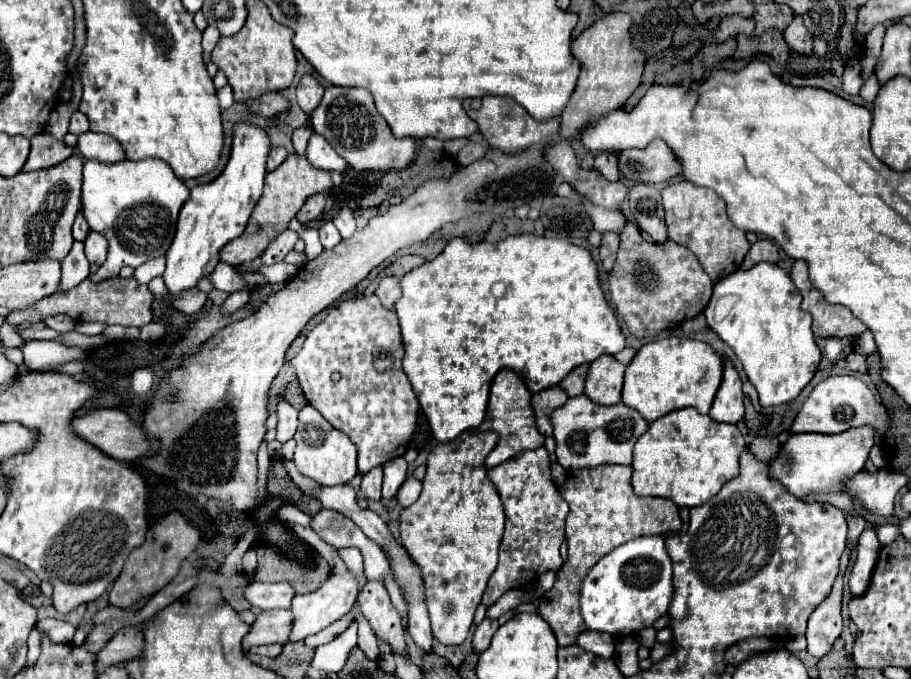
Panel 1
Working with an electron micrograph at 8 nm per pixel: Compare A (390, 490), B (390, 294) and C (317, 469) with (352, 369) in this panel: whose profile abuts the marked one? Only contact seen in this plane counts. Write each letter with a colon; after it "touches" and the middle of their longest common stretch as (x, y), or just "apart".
A: touches (391, 459)
B: touches (381, 303)
C: touches (339, 431)

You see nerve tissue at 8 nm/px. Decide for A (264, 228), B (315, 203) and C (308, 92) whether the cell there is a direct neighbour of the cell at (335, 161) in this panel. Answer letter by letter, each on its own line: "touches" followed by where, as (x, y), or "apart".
A: touches (314, 165)
B: apart
C: apart

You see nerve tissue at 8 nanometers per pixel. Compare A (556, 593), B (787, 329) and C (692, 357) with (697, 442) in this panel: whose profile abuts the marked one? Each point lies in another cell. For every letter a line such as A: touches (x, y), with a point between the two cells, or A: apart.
A: touches (649, 496)
B: apart
C: touches (680, 409)

